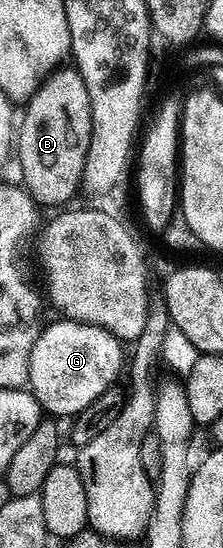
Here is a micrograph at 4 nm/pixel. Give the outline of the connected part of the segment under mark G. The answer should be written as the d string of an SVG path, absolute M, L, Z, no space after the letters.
M58 318L51 325L40 331L39 337L33 342L33 350L29 354L29 374L27 384L40 409L52 417L67 416L74 418L83 412L101 394L105 394L116 383L119 371L124 371L125 356L123 360L124 345L116 336L103 328L92 324L82 324L76 320Z

